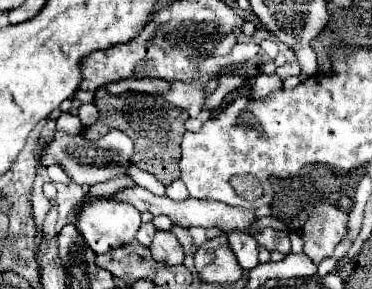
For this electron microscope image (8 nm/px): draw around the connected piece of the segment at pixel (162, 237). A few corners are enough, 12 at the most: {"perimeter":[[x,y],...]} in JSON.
{"perimeter":[[157,232],[151,252],[157,262],[183,264],[183,248],[173,232]]}

